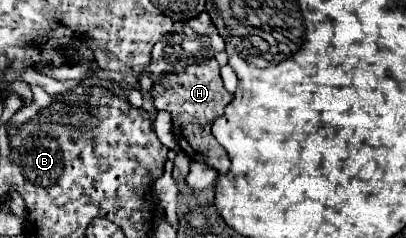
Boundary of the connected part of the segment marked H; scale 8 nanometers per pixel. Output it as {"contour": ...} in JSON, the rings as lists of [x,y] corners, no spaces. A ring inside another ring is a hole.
{"contour":[[[212,58],[208,64],[190,64],[180,74],[168,74],[168,78],[162,78],[152,86],[150,94],[154,96],[156,110],[170,112],[174,136],[184,154],[196,162],[212,166],[218,174],[226,174],[230,168],[228,154],[210,132],[212,122],[224,114],[226,104],[232,100],[232,94],[222,86],[218,62]]]}

